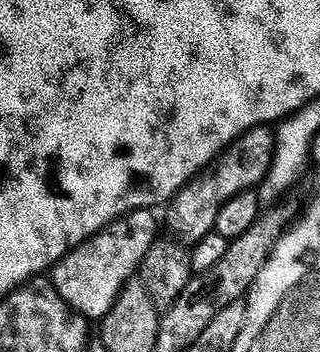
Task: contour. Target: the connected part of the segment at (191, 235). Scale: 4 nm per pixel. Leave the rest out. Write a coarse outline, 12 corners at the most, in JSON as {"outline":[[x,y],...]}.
{"outline":[[275,131],[240,135],[168,204],[189,245],[214,234],[219,209],[260,188]]}

